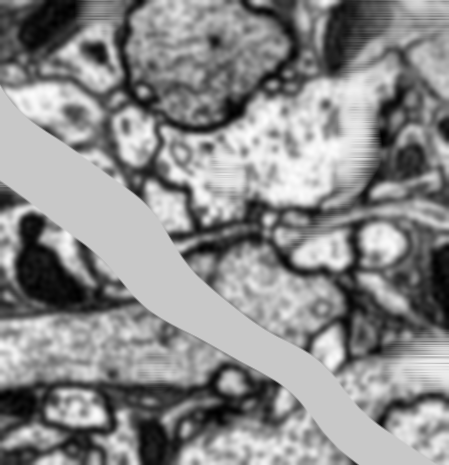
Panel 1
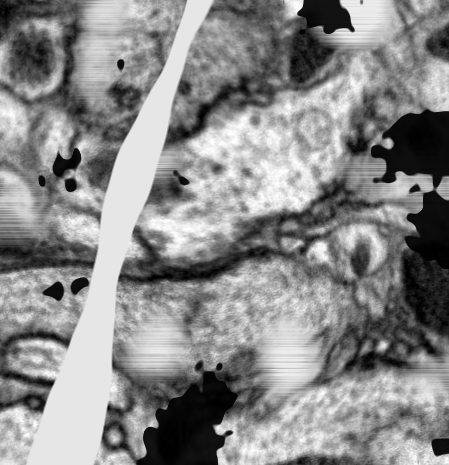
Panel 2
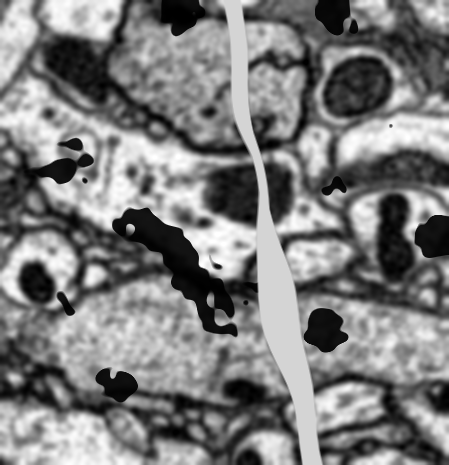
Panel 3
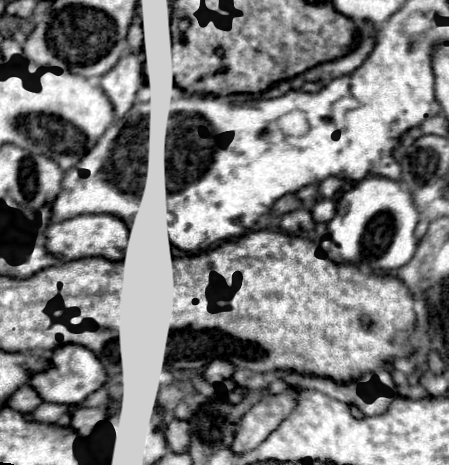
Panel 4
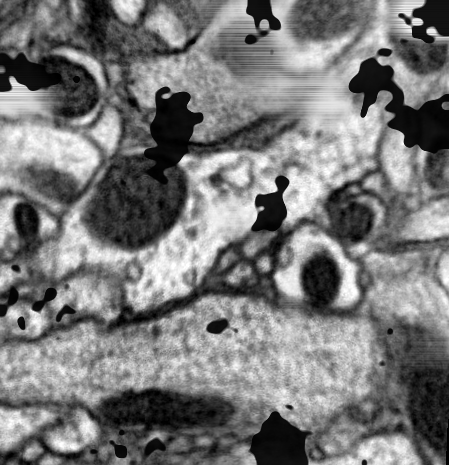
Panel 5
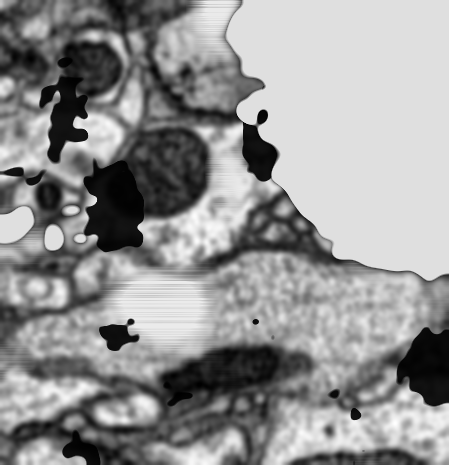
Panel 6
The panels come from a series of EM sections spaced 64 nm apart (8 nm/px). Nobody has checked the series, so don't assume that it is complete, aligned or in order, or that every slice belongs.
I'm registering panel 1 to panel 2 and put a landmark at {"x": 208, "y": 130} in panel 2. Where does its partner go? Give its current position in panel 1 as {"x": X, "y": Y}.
{"x": 245, "y": 117}

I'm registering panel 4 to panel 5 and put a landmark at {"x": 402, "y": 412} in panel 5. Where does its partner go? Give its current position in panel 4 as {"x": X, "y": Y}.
{"x": 448, "y": 376}

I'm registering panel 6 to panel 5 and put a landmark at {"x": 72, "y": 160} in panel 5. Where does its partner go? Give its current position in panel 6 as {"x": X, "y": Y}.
{"x": 96, "y": 139}

